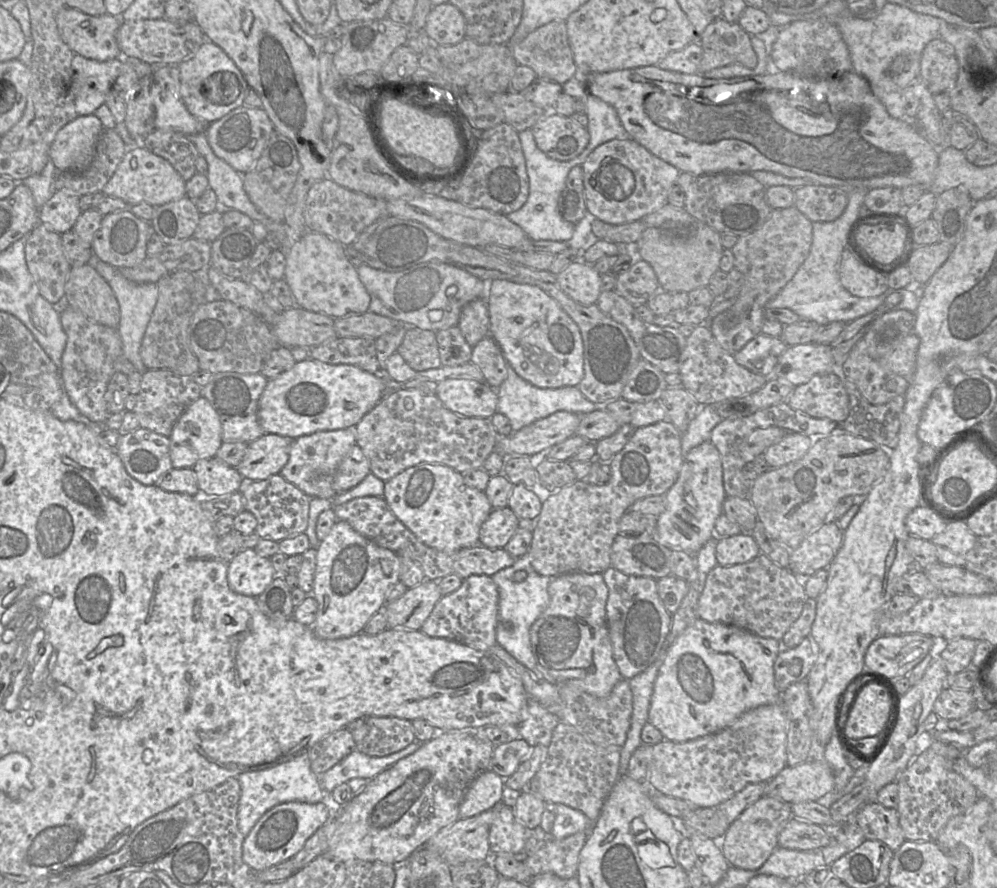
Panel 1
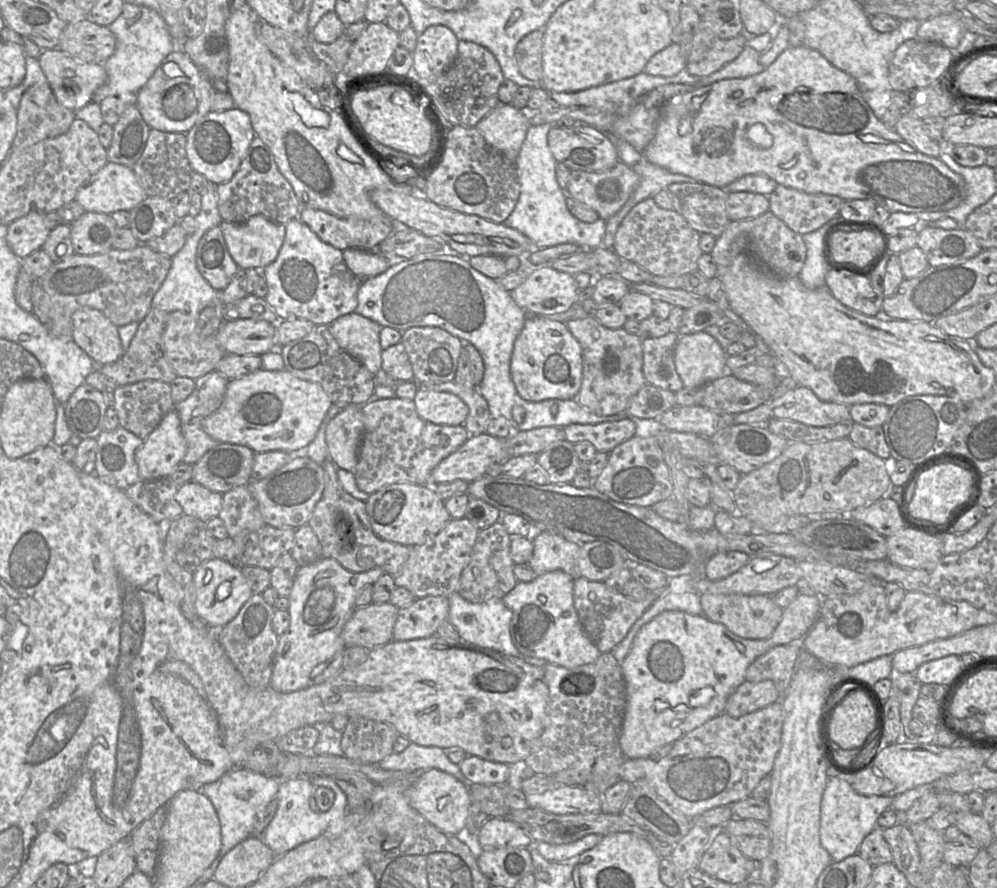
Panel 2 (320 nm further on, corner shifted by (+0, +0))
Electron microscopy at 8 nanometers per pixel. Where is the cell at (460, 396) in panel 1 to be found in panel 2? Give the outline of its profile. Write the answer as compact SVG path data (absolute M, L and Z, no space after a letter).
M418 388L413 399L418 415L437 425L462 425L468 415L468 406L452 393Z

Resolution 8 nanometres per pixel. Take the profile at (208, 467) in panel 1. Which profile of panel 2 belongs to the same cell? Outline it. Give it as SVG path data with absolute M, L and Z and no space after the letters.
M189 481L176 493L176 500L183 509L183 514L193 516L206 523L219 515L222 509L223 494L214 492L194 481Z

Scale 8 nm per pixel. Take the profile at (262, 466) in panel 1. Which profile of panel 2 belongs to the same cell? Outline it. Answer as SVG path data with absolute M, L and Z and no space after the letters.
M220 443L193 464L192 481L224 494L251 481L255 454L245 445Z

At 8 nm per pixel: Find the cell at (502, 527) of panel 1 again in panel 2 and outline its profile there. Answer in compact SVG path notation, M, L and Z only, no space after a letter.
M463 517L451 519L443 529L422 545L412 546L409 558L398 574L394 575L397 587L408 589L416 599L426 596L446 596L458 592L462 571L470 562L479 529Z

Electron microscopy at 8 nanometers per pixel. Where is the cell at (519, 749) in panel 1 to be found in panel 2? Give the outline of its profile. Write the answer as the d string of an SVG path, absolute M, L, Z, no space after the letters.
M467 756L458 766L462 774L473 784L504 785L510 777L510 765L477 756Z

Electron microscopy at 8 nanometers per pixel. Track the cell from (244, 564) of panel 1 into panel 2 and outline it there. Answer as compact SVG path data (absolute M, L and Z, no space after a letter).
M211 558L201 564L193 573L193 584L196 613L207 626L215 630L224 627L236 617L242 606L253 595L241 568L218 558Z

